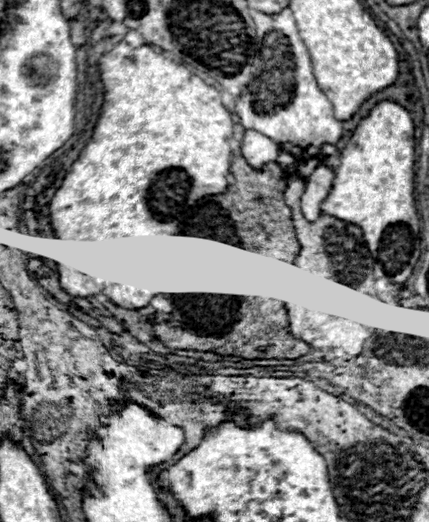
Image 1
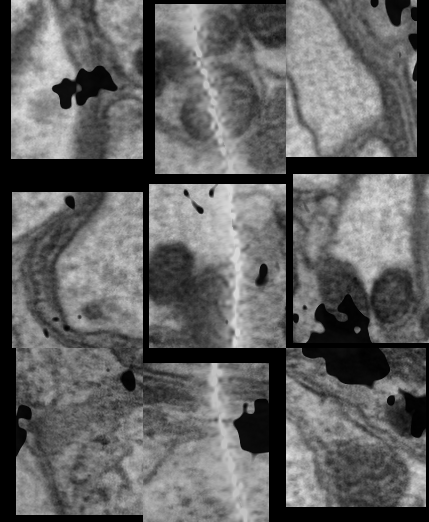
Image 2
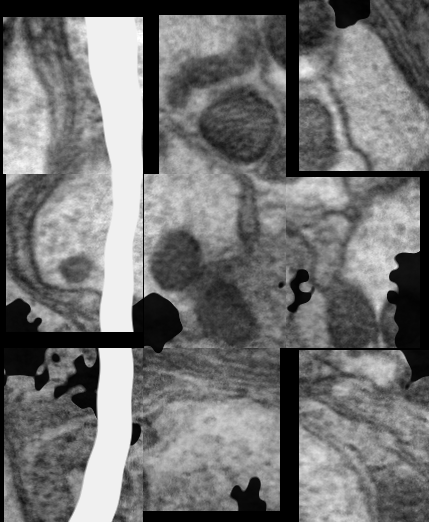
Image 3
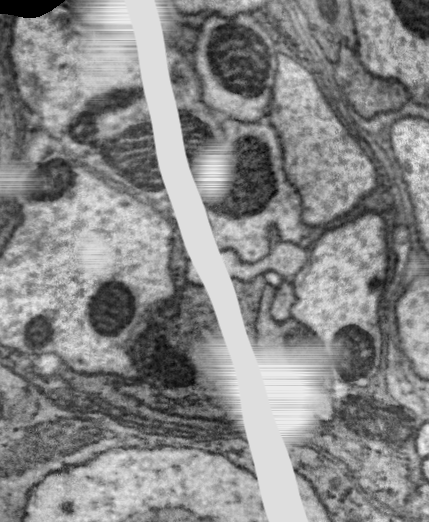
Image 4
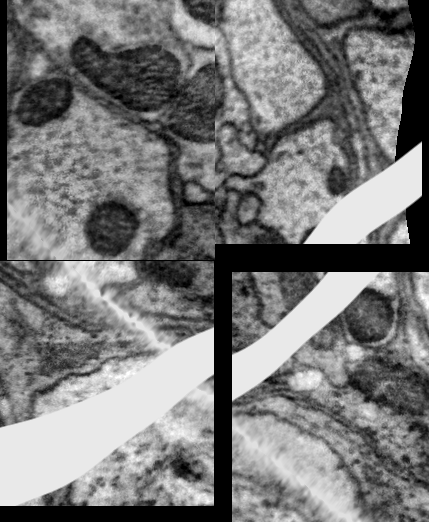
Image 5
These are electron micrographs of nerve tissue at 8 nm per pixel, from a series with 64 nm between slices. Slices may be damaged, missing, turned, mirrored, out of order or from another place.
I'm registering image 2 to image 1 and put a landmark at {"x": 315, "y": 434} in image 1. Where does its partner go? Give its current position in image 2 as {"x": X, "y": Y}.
{"x": 297, "y": 430}

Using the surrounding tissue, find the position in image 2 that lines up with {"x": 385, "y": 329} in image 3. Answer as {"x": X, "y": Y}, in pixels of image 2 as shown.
{"x": 377, "y": 312}

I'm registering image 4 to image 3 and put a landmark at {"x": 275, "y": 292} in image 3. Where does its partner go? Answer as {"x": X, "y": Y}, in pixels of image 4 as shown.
{"x": 205, "y": 332}

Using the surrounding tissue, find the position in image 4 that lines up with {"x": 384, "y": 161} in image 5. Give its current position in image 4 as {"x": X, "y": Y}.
{"x": 426, "y": 265}

